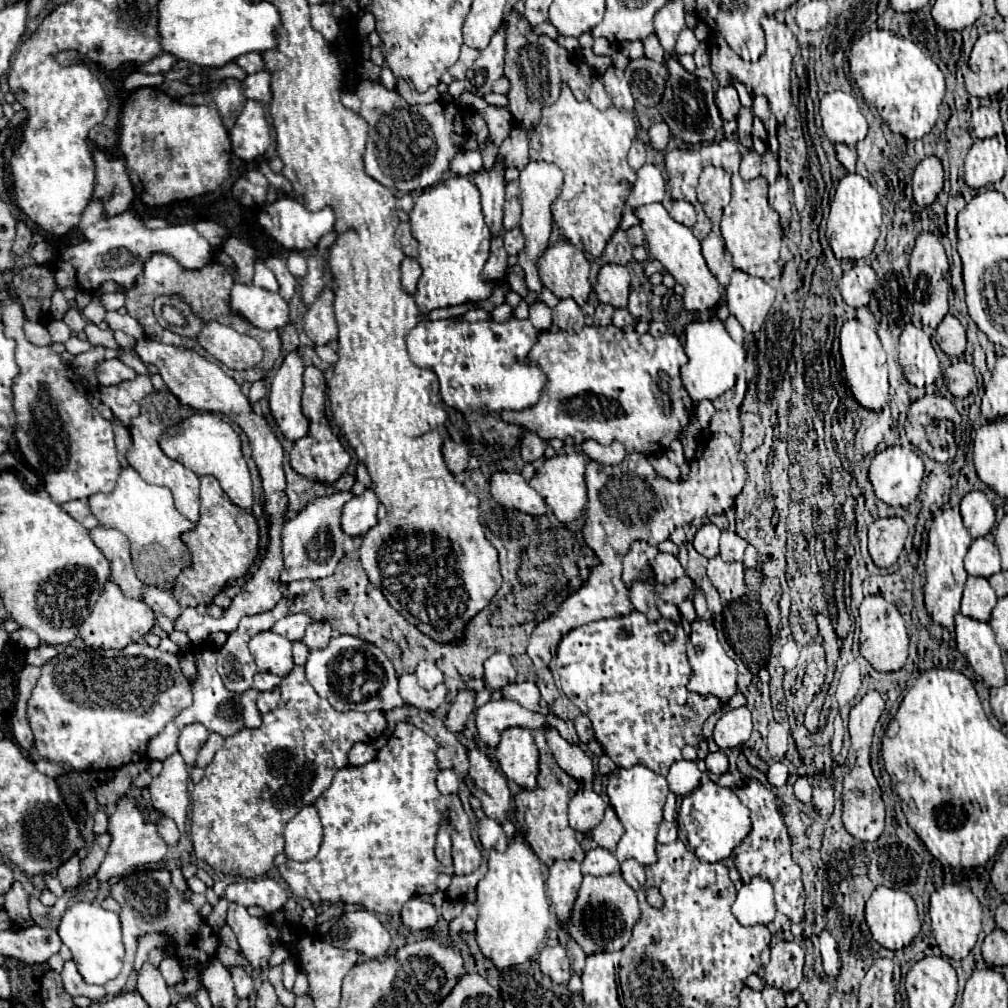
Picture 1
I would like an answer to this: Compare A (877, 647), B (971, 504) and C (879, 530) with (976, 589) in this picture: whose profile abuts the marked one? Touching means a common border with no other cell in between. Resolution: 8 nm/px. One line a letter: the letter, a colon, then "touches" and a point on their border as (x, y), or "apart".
A: apart
B: apart
C: apart

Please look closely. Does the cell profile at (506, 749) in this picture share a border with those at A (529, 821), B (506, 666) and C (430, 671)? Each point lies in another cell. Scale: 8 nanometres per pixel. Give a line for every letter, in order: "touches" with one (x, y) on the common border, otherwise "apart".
A: touches (538, 763)
B: apart
C: apart

